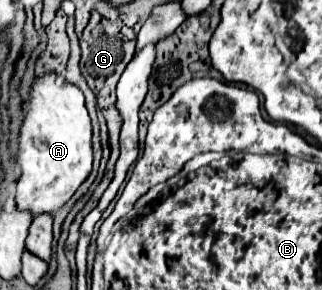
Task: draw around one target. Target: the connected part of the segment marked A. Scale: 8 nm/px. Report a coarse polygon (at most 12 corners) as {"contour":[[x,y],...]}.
{"contour":[[82,91],[22,101],[16,205],[56,213],[92,169]]}

